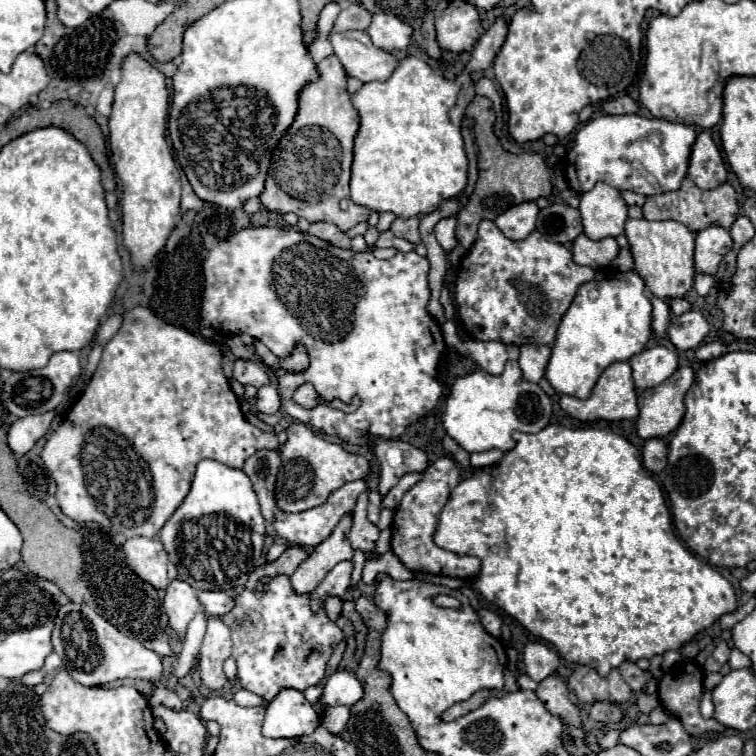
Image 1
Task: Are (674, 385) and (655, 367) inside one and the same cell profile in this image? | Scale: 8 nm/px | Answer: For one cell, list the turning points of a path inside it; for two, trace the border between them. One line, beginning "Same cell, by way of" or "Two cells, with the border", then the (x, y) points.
Two cells, with the border (639, 392), (659, 386), (671, 374), (674, 374), (678, 367)

